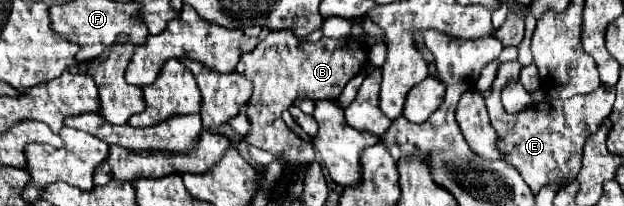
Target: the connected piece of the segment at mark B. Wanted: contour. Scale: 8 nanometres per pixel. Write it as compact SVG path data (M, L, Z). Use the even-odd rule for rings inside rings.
M271 31L253 51L243 55L241 61L245 63L245 77L253 83L253 95L247 103L247 117L251 121L247 143L273 153L293 167L301 167L313 163L315 151L301 137L291 137L291 129L281 121L281 111L299 97L313 101L337 99L343 87L369 63L369 45L355 37L321 37L317 43L301 43L291 31Z

